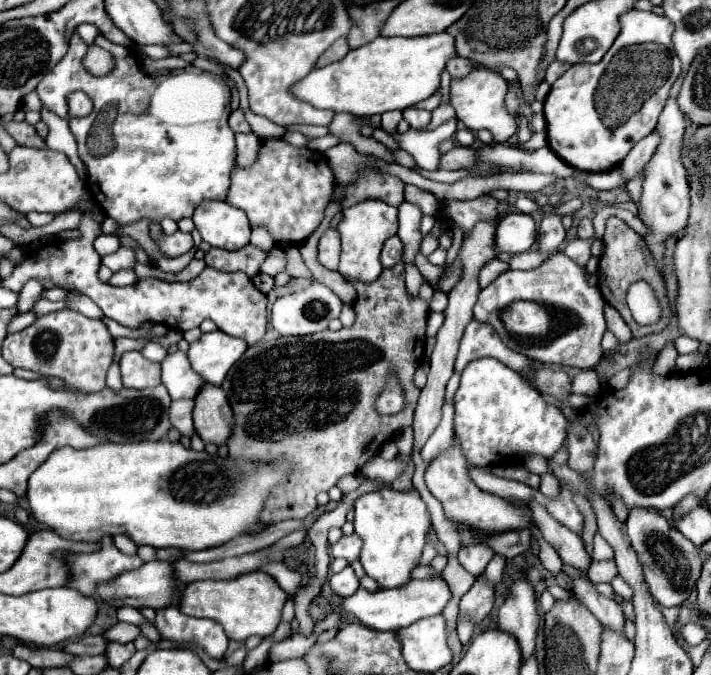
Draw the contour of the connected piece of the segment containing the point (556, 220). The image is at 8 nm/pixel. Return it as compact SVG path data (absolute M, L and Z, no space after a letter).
M550 213L544 215L542 223L540 223L540 241L538 241L538 249L542 253L554 253L558 249L558 245L564 241L566 237L566 229L562 225L562 217L558 213Z

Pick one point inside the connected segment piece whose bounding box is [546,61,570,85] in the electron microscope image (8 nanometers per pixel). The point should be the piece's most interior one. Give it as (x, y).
(556, 69)

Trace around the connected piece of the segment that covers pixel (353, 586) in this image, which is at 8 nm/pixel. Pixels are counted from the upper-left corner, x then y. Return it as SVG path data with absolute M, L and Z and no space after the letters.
M348 565L348 567L342 569L340 573L332 573L332 575L330 575L330 587L334 589L336 595L348 597L348 595L356 593L356 589L360 587L360 581L356 579L352 567Z

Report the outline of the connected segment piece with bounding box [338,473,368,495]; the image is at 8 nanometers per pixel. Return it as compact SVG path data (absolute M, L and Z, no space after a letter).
M356 473L356 475L346 475L346 477L342 477L340 479L340 483L338 483L338 489L344 493L344 495L348 495L348 493L352 493L352 491L356 491L364 481L368 481L362 473Z

